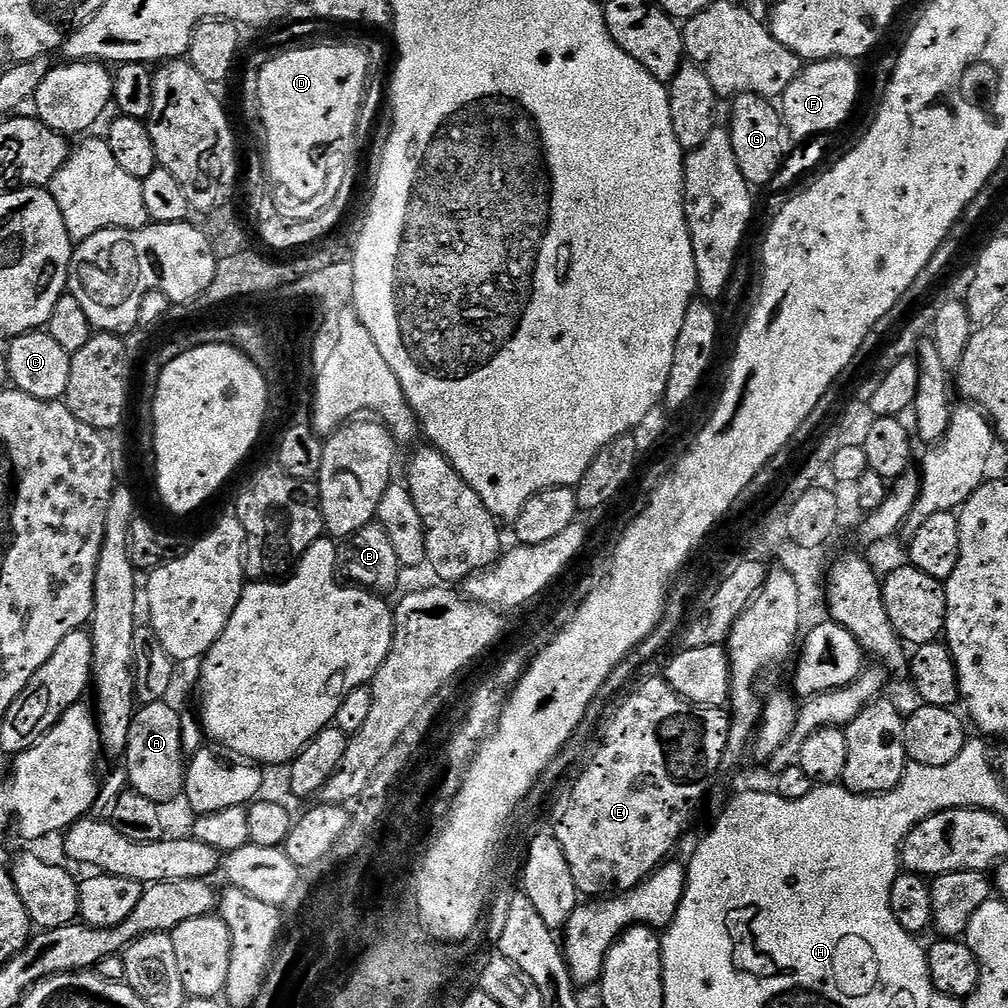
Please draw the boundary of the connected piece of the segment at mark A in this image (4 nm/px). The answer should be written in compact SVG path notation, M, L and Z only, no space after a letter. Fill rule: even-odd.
M164 700L140 704L132 713L130 738L122 757L124 772L128 775L127 787L161 806L167 806L171 800L179 801L184 791L186 757L182 750L180 718L181 713L175 712Z

